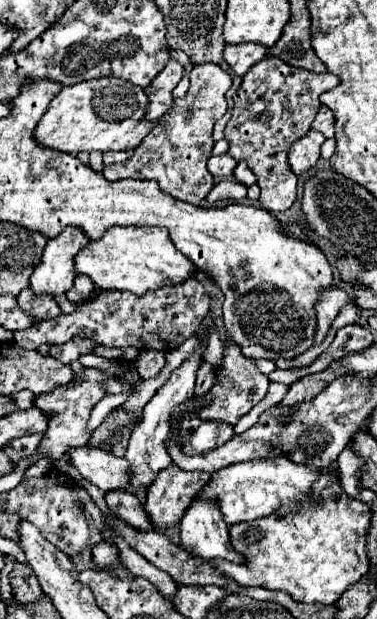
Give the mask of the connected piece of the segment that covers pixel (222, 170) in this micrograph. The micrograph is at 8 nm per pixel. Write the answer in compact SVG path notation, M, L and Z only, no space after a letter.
M228 153L218 155L218 157L210 157L210 161L208 161L208 169L216 179L230 179L234 173L234 167L236 167L236 161Z

